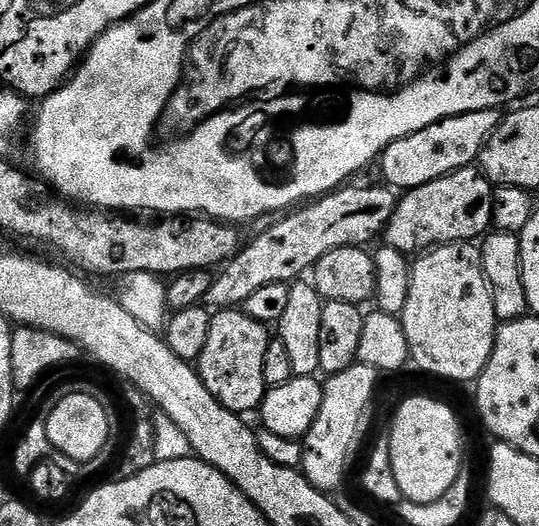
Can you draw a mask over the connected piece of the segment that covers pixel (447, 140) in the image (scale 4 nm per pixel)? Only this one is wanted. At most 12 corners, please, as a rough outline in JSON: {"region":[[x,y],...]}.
{"region":[[500,110],[466,112],[394,140],[381,179],[407,192],[472,166]]}

